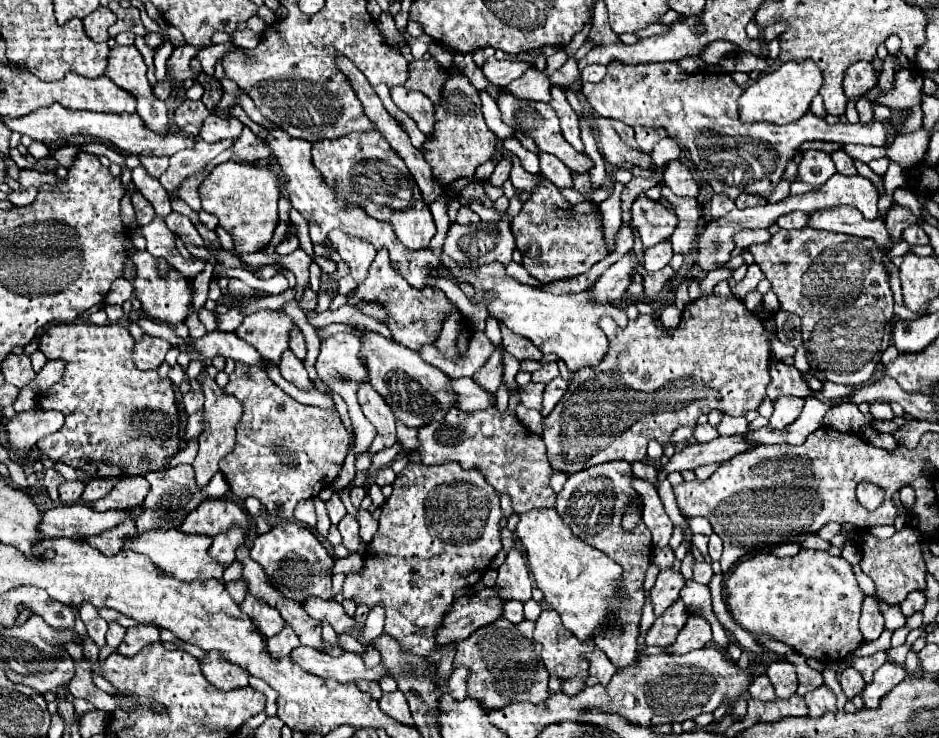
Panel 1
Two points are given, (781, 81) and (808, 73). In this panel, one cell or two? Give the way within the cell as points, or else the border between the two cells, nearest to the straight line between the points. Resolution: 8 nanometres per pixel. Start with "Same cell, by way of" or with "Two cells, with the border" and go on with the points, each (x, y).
Same cell, by way of (796, 81)

